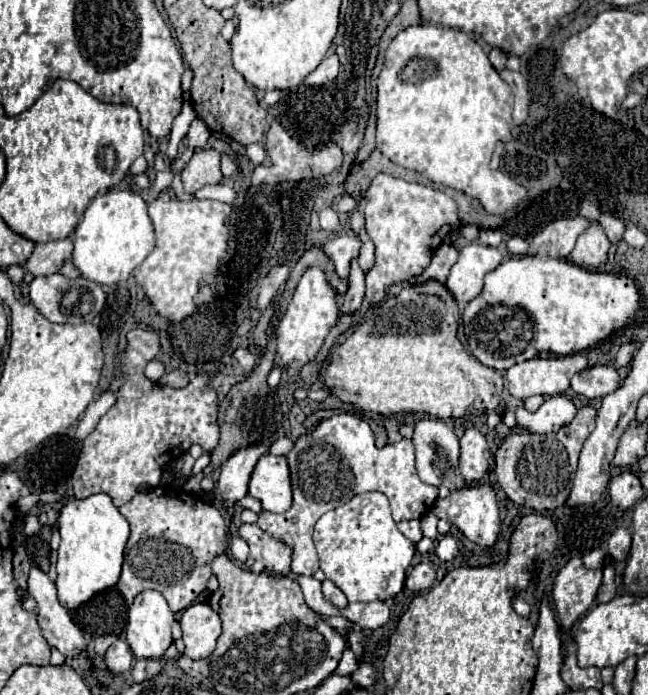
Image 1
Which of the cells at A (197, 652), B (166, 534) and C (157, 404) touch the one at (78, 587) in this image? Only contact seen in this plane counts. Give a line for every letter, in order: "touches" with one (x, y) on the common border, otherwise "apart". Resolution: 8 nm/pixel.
A: apart
B: touches (125, 544)
C: touches (97, 492)

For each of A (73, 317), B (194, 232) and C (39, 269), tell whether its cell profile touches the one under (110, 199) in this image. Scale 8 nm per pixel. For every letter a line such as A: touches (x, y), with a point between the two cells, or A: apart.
A: touches (93, 281)
B: touches (154, 236)
C: touches (73, 246)

